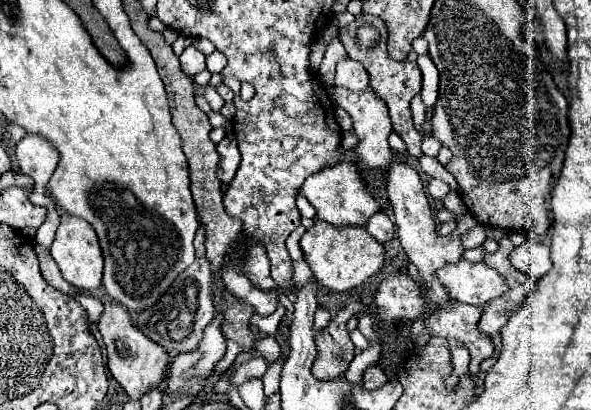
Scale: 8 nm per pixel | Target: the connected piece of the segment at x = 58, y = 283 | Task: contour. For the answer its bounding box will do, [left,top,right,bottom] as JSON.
[34,243,78,295]

